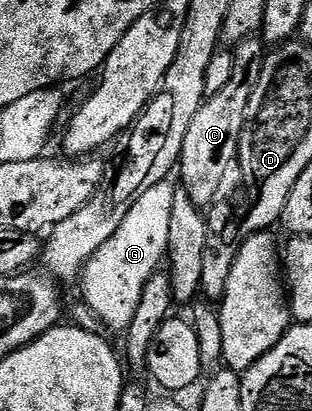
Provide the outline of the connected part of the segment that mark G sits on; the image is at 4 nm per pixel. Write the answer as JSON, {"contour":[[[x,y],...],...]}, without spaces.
{"contour":[[[171,178],[158,181],[154,185],[145,187],[142,194],[136,198],[134,205],[126,213],[122,225],[118,225],[118,233],[90,257],[90,261],[83,269],[82,284],[84,283],[83,302],[100,318],[101,324],[112,331],[127,332],[128,326],[134,321],[134,313],[138,313],[138,303],[142,301],[142,291],[150,277],[161,270],[168,254],[170,241],[170,209],[174,209],[174,197],[178,190],[177,184],[172,184]]]}

